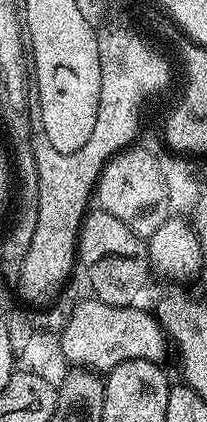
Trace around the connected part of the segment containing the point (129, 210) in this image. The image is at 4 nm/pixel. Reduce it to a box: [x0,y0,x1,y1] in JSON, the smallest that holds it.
[97,146,172,240]

